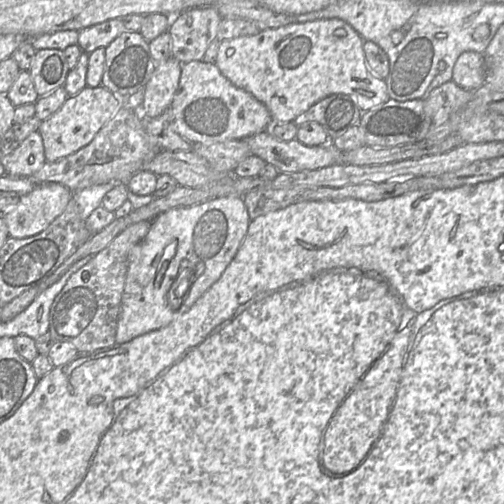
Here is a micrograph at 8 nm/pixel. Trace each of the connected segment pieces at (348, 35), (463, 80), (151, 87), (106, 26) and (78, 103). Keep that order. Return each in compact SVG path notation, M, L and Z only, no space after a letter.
M338 18L295 22L259 30L252 36L221 41L215 65L234 86L252 94L267 107L273 124L294 122L300 114L332 94L349 95L364 112L389 100L385 80L377 78L367 66L364 41L352 26Z
M474 51L463 52L453 66L451 80L467 90L480 88L485 83L483 55Z
M173 57L157 63L150 80L144 87L142 109L147 117L158 117L170 108L179 86L181 66L182 63Z
M110 19L80 30L77 45L82 51L91 53L98 48L106 48L125 31L121 19Z
M102 85L86 86L78 94L69 96L63 105L39 126L38 132L43 140L46 162L56 162L89 144L121 106L120 97Z

